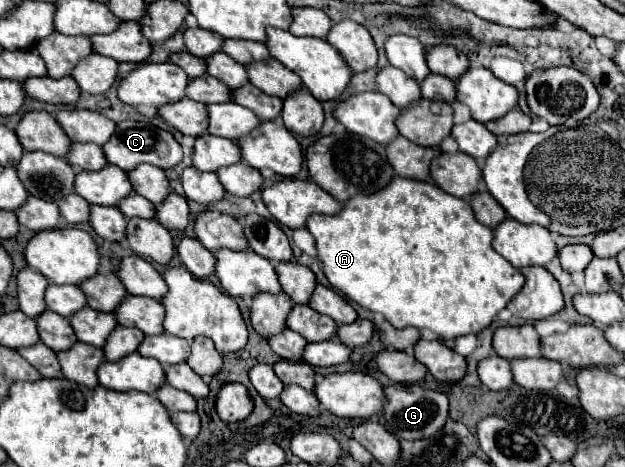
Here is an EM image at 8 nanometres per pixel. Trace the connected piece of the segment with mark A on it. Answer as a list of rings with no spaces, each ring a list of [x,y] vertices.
[[[395,177],[381,191],[353,195],[337,215],[309,215],[307,231],[315,237],[317,259],[333,289],[357,305],[381,313],[393,327],[425,327],[441,339],[479,333],[525,283],[521,271],[493,251],[493,231],[475,221],[469,203],[429,181]]]

